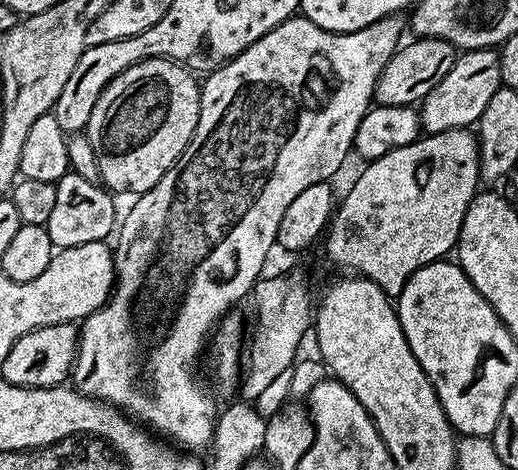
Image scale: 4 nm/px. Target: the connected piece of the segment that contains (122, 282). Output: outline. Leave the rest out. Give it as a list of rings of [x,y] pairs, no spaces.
[[[293,16],[275,26],[270,32],[266,32],[266,36],[254,40],[250,48],[246,48],[238,56],[234,56],[229,62],[225,62],[205,77],[208,79],[200,86],[200,115],[198,124],[194,128],[194,136],[180,153],[180,159],[162,176],[162,180],[158,180],[154,188],[139,195],[133,201],[136,203],[129,208],[128,215],[125,218],[123,215],[119,223],[120,239],[114,242],[116,284],[112,295],[108,298],[108,303],[98,308],[98,312],[94,312],[89,318],[83,319],[79,327],[80,346],[76,350],[76,364],[72,367],[70,375],[75,389],[90,398],[99,398],[100,401],[115,406],[117,410],[124,411],[137,423],[151,428],[157,435],[171,440],[185,451],[200,452],[196,450],[202,449],[203,446],[208,448],[213,445],[218,407],[216,408],[215,400],[200,387],[200,382],[196,379],[196,361],[199,360],[203,350],[205,353],[224,315],[235,307],[232,306],[235,302],[240,302],[243,298],[247,299],[251,295],[253,286],[265,273],[264,261],[267,260],[268,253],[276,246],[276,233],[278,224],[282,224],[282,212],[286,212],[286,208],[290,208],[292,201],[305,188],[310,188],[310,184],[335,179],[335,174],[340,170],[340,158],[353,153],[358,124],[362,124],[376,96],[378,76],[382,76],[386,64],[396,55],[401,45],[400,33],[406,30],[406,22],[405,19],[403,22],[400,18],[403,17],[389,16],[366,28],[339,34],[318,28],[318,24],[314,24],[303,16]]]

